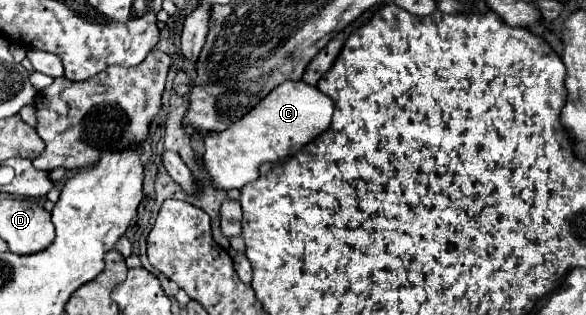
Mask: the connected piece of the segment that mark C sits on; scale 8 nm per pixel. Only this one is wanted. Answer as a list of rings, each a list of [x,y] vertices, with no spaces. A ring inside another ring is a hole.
[[[287,80],[273,88],[251,112],[223,132],[211,132],[205,138],[205,166],[217,188],[241,188],[257,180],[259,166],[265,162],[279,162],[297,154],[305,144],[325,132],[331,124],[333,100],[317,86],[303,80]]]

